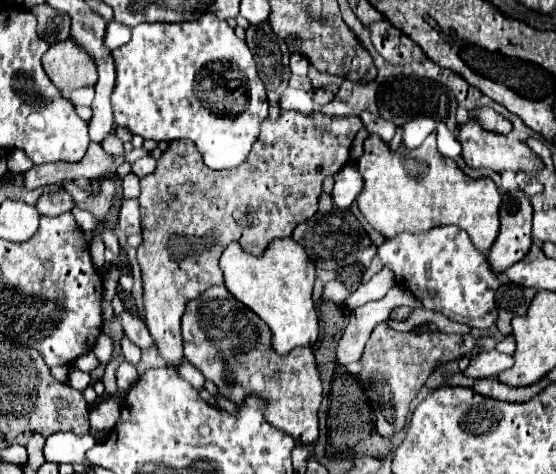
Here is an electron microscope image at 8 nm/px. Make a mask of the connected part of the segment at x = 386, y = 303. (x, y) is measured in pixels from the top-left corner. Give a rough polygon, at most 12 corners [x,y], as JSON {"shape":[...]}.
{"shape":[[412,292],[388,294],[358,308],[342,340],[340,364],[358,362],[372,328],[398,306],[420,308]]}

